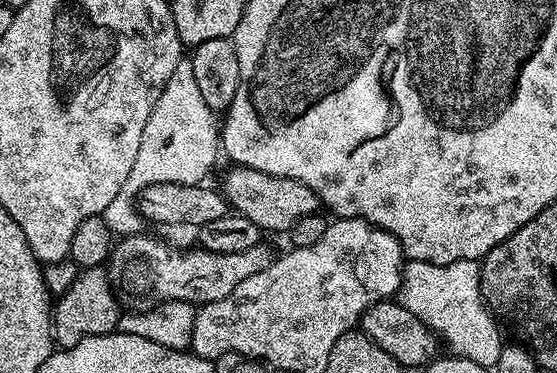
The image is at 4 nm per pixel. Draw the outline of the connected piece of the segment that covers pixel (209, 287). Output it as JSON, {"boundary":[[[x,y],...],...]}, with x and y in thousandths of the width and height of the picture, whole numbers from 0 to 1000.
{"boundary":[[[233,627],[215,635],[203,657],[192,700],[196,759],[226,828],[262,836],[285,826],[309,804],[348,820],[377,815],[408,799],[443,745],[479,724],[494,692],[494,676],[476,649],[449,660],[424,681],[386,681],[366,670],[323,676],[282,633]]]}

